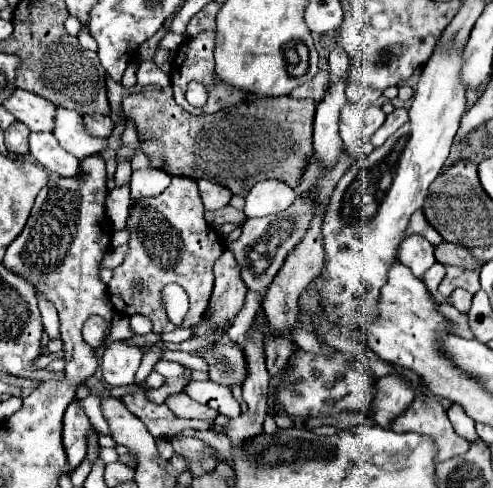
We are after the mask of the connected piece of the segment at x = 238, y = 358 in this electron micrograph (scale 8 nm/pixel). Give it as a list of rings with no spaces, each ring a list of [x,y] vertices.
[[[227,336],[217,340],[205,354],[193,352],[209,364],[209,380],[221,386],[243,386],[247,378],[247,360],[243,348],[231,342]]]

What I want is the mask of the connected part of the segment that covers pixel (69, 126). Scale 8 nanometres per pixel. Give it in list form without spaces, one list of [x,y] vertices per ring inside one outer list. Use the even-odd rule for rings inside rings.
[[[57,108],[55,132],[53,134],[59,140],[59,144],[67,152],[77,156],[79,160],[93,156],[93,154],[101,154],[109,148],[107,138],[91,136],[83,126],[83,118],[77,112],[71,112],[71,110],[65,110],[65,108]]]

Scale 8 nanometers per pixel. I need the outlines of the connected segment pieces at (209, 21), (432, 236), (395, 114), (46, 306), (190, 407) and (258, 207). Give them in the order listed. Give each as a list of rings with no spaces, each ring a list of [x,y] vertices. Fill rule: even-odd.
[[[209,2],[201,12],[199,12],[199,18],[193,18],[189,22],[189,28],[187,28],[187,34],[189,36],[195,36],[197,32],[201,30],[213,30],[215,28],[215,14],[219,12],[219,4],[217,2]]]
[[[419,210],[419,212],[415,212],[413,216],[411,216],[411,222],[409,222],[409,228],[407,228],[407,236],[411,234],[411,232],[419,232],[421,236],[425,236],[433,246],[437,246],[437,244],[441,244],[443,242],[443,238],[439,236],[439,232],[427,222],[427,218],[425,218],[425,214]]]
[[[405,108],[393,110],[393,112],[387,116],[387,120],[383,122],[383,126],[379,128],[379,132],[375,132],[375,136],[371,138],[371,144],[373,144],[373,146],[381,146],[381,144],[383,144],[397,128],[401,128],[405,122],[407,122],[407,110],[405,110]]]
[[[37,294],[37,300],[39,300],[41,316],[43,316],[43,330],[45,330],[45,334],[49,336],[49,340],[61,338],[61,334],[59,334],[59,318],[57,318],[57,312],[55,312],[53,304],[49,304],[41,294]]]
[[[179,392],[179,394],[173,394],[167,398],[165,402],[169,406],[169,410],[177,416],[177,418],[195,418],[195,420],[211,420],[215,422],[215,418],[219,416],[217,410],[209,408],[209,406],[203,406],[195,400],[191,400],[187,394]]]
[[[261,180],[245,198],[245,214],[249,218],[269,216],[287,210],[295,202],[295,192],[281,180]]]

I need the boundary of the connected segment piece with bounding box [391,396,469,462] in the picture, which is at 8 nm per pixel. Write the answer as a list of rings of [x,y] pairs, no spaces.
[[[435,396],[415,398],[413,404],[391,422],[391,430],[423,432],[425,436],[431,436],[439,448],[437,462],[461,456],[469,450],[469,442],[453,430],[443,404]]]

